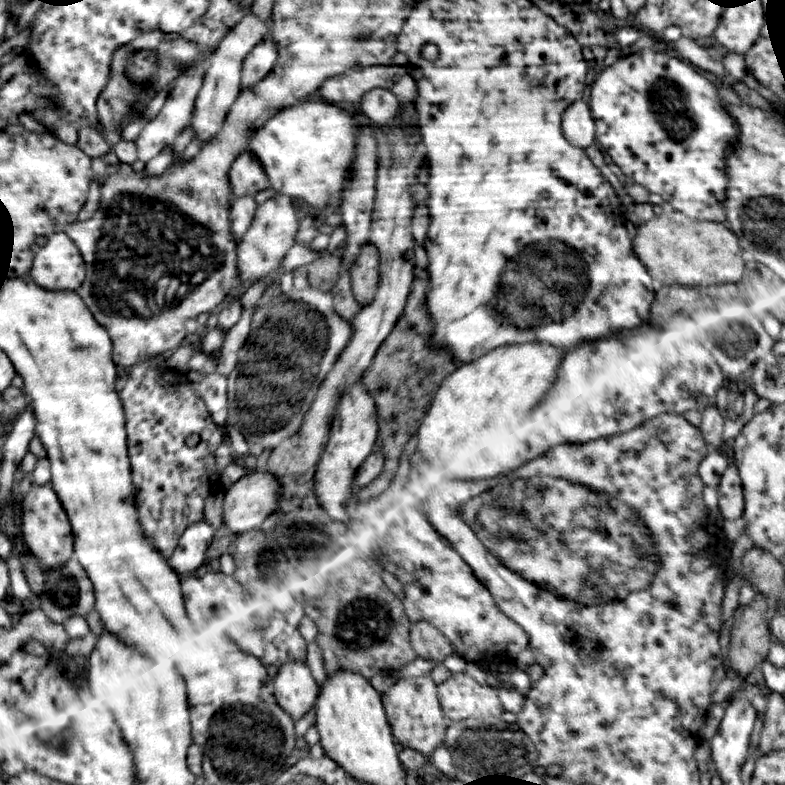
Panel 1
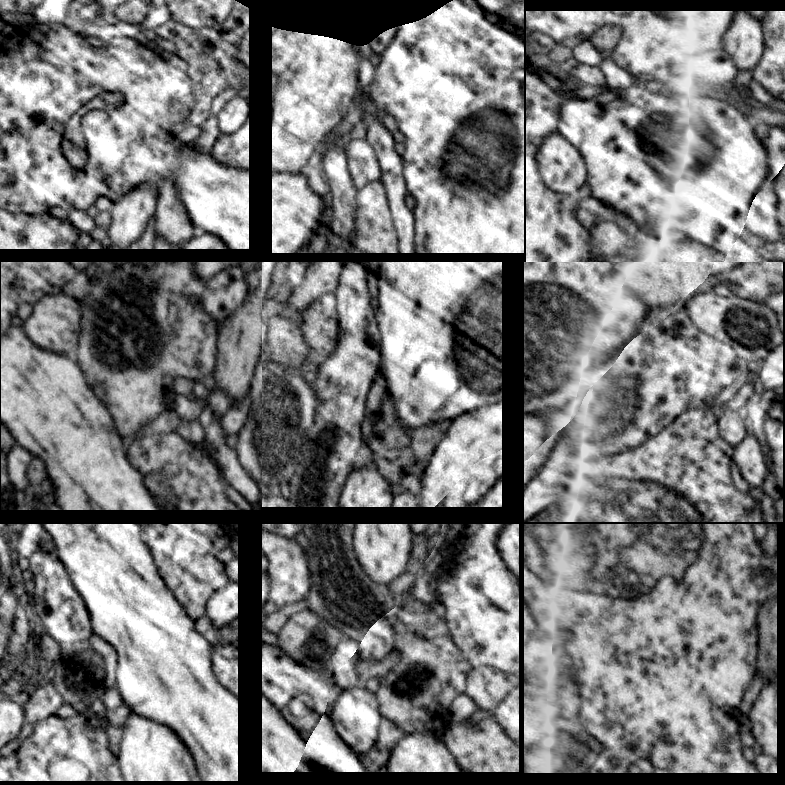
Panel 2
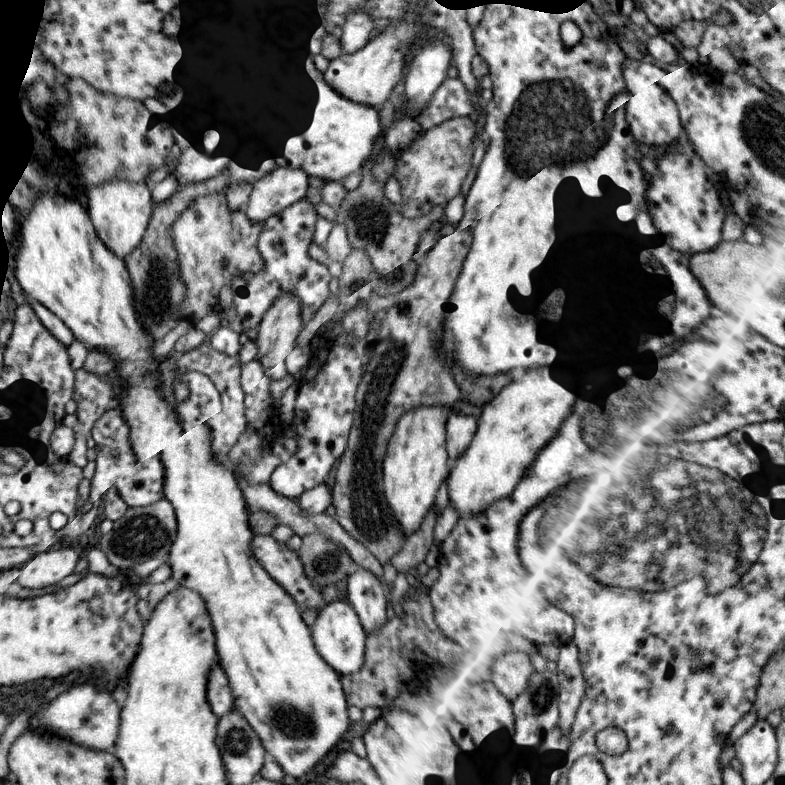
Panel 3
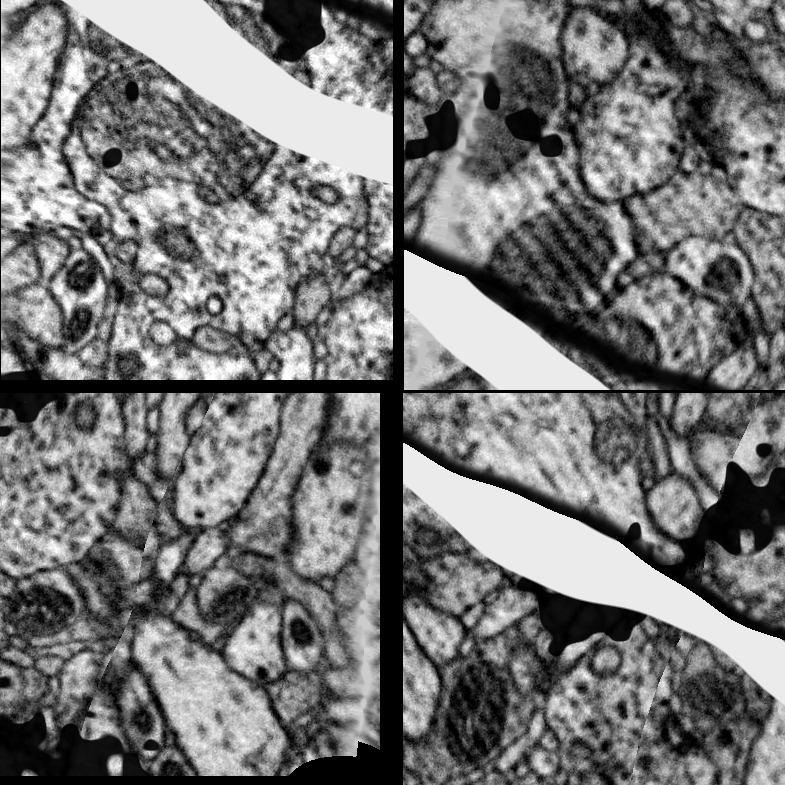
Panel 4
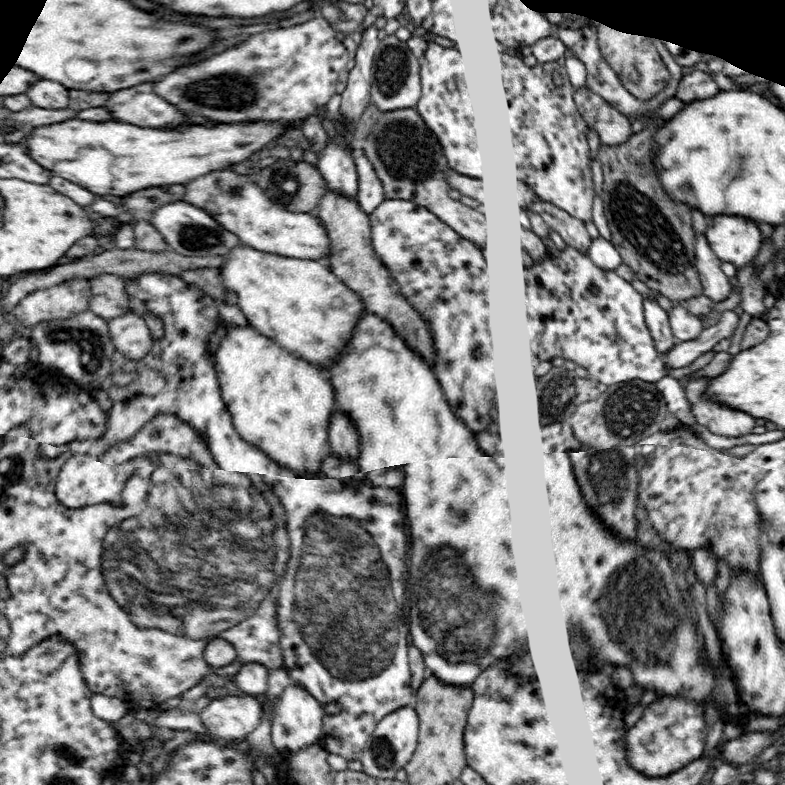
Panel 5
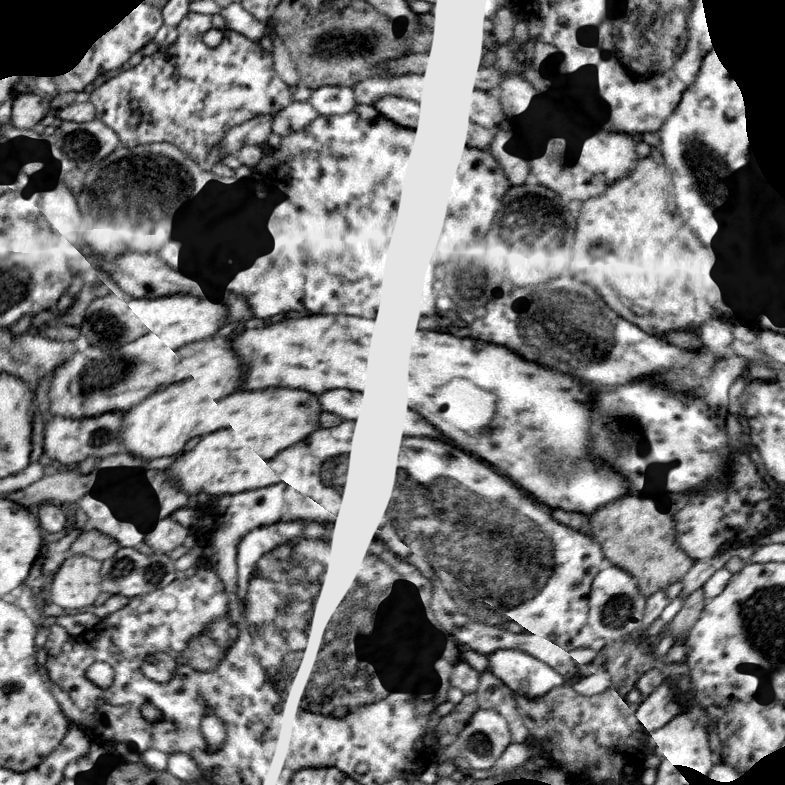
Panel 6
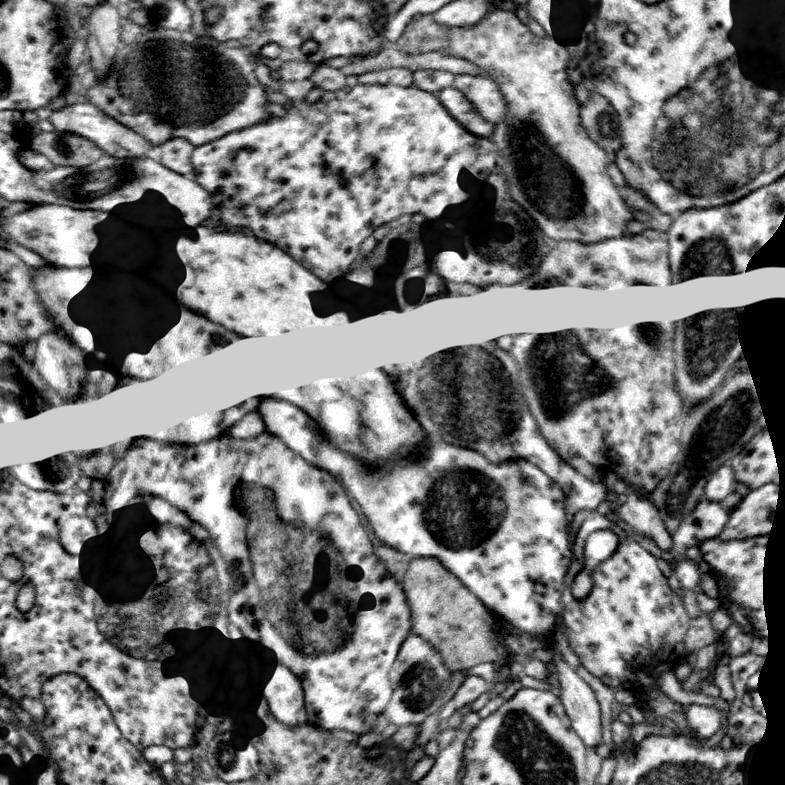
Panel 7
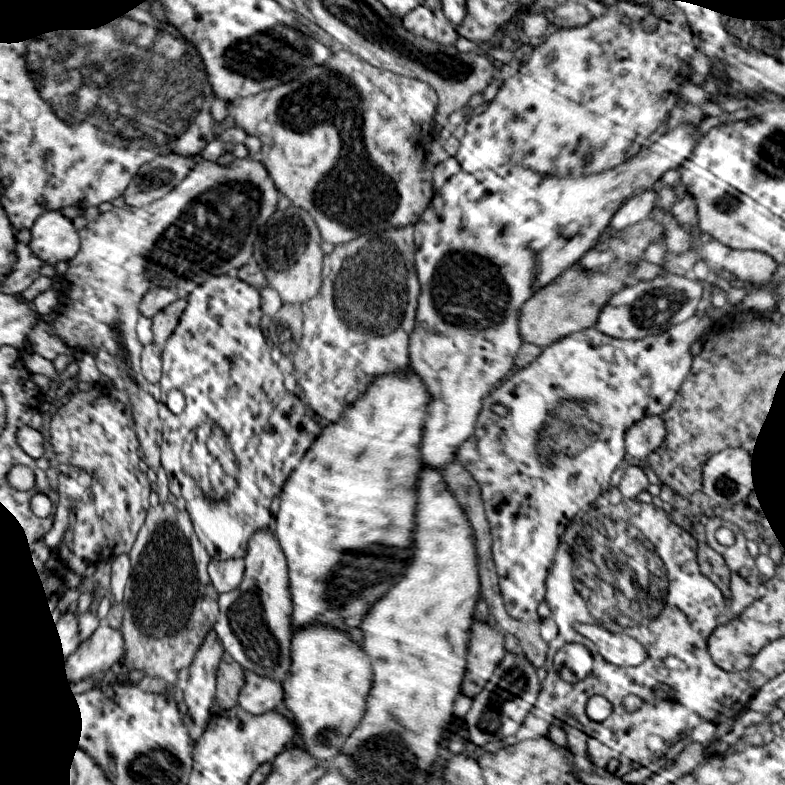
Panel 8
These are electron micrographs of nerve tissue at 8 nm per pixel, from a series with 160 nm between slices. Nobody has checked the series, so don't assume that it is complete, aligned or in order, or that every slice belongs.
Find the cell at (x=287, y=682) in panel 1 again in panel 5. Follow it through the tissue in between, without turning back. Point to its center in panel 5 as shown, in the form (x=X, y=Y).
(x=224, y=194)

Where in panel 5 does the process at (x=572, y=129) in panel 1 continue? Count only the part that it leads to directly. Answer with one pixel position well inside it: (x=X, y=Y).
(x=670, y=733)

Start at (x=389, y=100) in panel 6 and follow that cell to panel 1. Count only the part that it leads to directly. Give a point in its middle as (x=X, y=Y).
(x=248, y=177)

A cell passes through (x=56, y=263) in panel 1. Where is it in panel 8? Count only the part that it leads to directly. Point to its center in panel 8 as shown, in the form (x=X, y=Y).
(x=55, y=241)

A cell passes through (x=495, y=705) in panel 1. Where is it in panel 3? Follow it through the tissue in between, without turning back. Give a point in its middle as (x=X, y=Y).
(x=512, y=676)

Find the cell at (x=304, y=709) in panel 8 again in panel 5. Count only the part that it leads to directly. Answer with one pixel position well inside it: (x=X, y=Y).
(x=292, y=299)

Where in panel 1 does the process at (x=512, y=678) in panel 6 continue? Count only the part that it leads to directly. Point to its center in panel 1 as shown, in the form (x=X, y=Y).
(x=779, y=379)

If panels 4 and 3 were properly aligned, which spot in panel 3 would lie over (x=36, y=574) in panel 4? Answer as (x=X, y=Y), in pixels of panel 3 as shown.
(x=148, y=501)

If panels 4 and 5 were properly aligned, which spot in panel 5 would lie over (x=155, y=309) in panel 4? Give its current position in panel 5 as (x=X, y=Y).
(x=6, y=416)

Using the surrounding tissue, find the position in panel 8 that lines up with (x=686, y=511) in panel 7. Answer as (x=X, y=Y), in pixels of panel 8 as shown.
(x=455, y=54)

